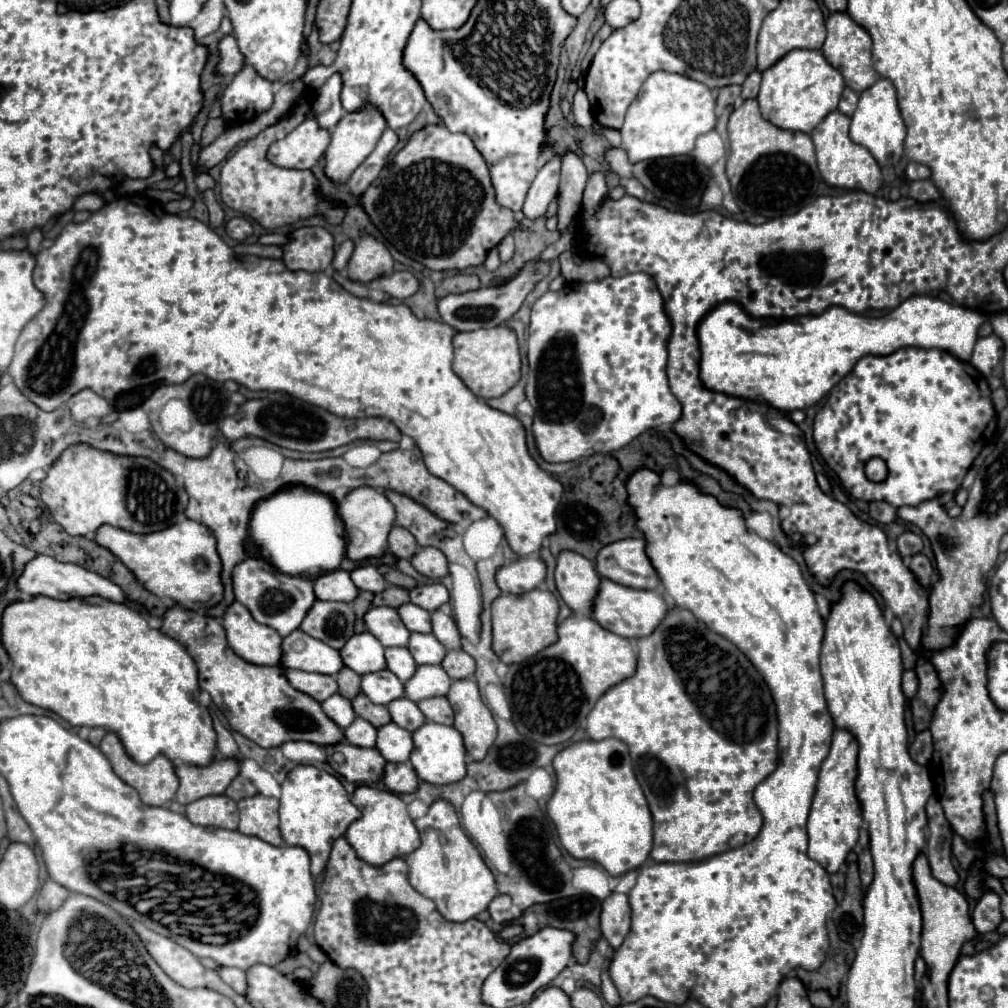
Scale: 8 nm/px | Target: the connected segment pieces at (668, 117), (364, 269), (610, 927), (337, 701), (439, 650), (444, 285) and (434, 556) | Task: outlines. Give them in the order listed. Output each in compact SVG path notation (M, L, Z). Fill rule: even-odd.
M656 71L652 73L638 97L628 107L622 133L622 149L628 153L632 163L658 157L686 155L694 149L696 137L708 133L716 125L716 91L708 89L704 83L694 81L686 75Z
M370 235L356 241L356 249L348 261L348 279L370 283L376 277L392 275L392 271L394 259L380 241Z
M610 893L602 903L602 935L610 947L620 947L630 929L630 903L624 893Z
M334 693L332 697L328 697L328 699L322 703L322 709L324 709L324 713L326 713L340 729L348 727L348 725L354 721L354 717L356 717L356 713L354 713L354 709L352 709L352 705L350 705L350 699L344 699L344 697L338 695L338 693Z
M412 633L408 641L408 651L412 653L416 665L440 663L446 655L444 645L432 633Z
M456 275L456 277L444 279L436 287L436 299L442 299L450 293L466 293L466 291L476 291L476 289L480 289L480 281L476 275Z
M422 547L416 551L416 555L410 559L412 567L430 577L430 579L442 579L444 575L448 575L448 561L444 557L444 553L436 547Z

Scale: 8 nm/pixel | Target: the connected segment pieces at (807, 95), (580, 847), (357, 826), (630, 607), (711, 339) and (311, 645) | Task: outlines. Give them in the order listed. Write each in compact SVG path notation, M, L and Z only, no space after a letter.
M792 49L762 73L758 103L764 119L780 129L810 133L828 113L836 111L844 79L820 49Z
M608 737L602 741L578 741L564 747L554 757L556 789L548 801L546 813L554 821L562 847L576 859L590 859L600 863L610 875L622 875L642 865L652 849L652 817L646 797L632 773L632 759L624 741Z
M360 785L352 795L352 803L362 811L362 817L348 827L346 839L354 847L356 855L366 863L374 867L382 867L384 863L396 857L404 857L412 853L416 847L420 847L418 829L414 827L414 821L408 815L406 803L398 795L368 785Z
M600 579L600 591L592 603L592 615L590 617L594 621L598 621L604 629L608 629L620 637L638 639L638 637L650 635L658 627L658 623L666 615L666 611L668 611L668 605L654 591L632 589L632 587L618 585L610 579Z
M916 295L900 303L888 315L866 317L850 313L844 307L828 307L820 315L798 315L790 319L754 319L742 305L734 301L720 303L704 315L698 323L696 335L700 341L700 381L706 389L724 393L728 397L750 399L762 405L768 405L778 411L796 411L806 409L818 403L828 391L844 377L864 355L888 355L900 347L922 347L922 349L944 349L956 355L960 361L970 361L972 351L978 339L978 327L986 317L974 309L950 305L942 299Z
M296 629L282 639L280 667L302 669L302 671L312 671L322 675L336 675L336 671L340 671L344 663L336 649Z

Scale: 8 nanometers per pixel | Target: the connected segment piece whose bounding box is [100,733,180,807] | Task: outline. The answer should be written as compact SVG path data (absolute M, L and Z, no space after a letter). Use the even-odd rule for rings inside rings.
M108 733L102 739L100 751L104 751L104 755L108 757L108 761L112 763L112 769L116 771L116 775L120 775L120 779L124 779L128 785L132 785L140 793L140 797L142 797L142 801L146 805L158 805L158 807L162 807L162 805L166 805L168 801L172 801L176 797L180 779L178 779L178 775L174 771L174 763L168 757L158 755L150 763L140 765L140 763L136 763L134 759L128 757L128 753L126 753L126 749L124 749L124 745L122 745L122 741L120 741L120 737L116 733Z

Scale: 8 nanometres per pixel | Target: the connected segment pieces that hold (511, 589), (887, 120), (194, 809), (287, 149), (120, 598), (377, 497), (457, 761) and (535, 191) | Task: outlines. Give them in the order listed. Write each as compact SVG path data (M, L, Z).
M534 553L528 557L520 557L508 565L498 567L496 583L502 593L526 593L542 585L546 575L544 561Z
M878 79L872 87L860 93L860 101L850 123L850 139L858 145L864 145L882 167L896 165L900 161L904 153L906 125L902 121L898 99L896 99L896 89L890 79Z
M226 795L202 797L186 805L186 817L204 827L222 827L236 829L238 827L238 807L236 801Z
M316 119L302 121L284 139L272 143L268 159L288 169L312 169L330 145L330 131L322 129Z
M36 555L32 561L28 561L24 565L22 575L16 579L16 587L22 593L28 595L46 595L46 597L54 597L54 599L72 599L72 597L86 597L86 595L100 595L104 599L112 599L116 603L124 603L124 593L122 589L112 583L110 579L92 573L76 563L60 563L54 557L48 555Z
M358 487L352 489L340 503L338 513L344 523L346 531L346 557L352 561L368 559L368 557L380 557L386 553L386 537L394 523L394 507L384 497L384 493L372 489L372 487Z
M428 721L412 733L412 741L414 749L410 753L410 763L418 779L432 785L448 785L460 781L466 775L466 749L462 743L462 735L454 727Z
M556 155L552 161L548 161L536 175L526 203L522 207L522 213L528 219L544 217L550 201L558 195L558 181L560 181L560 155Z

